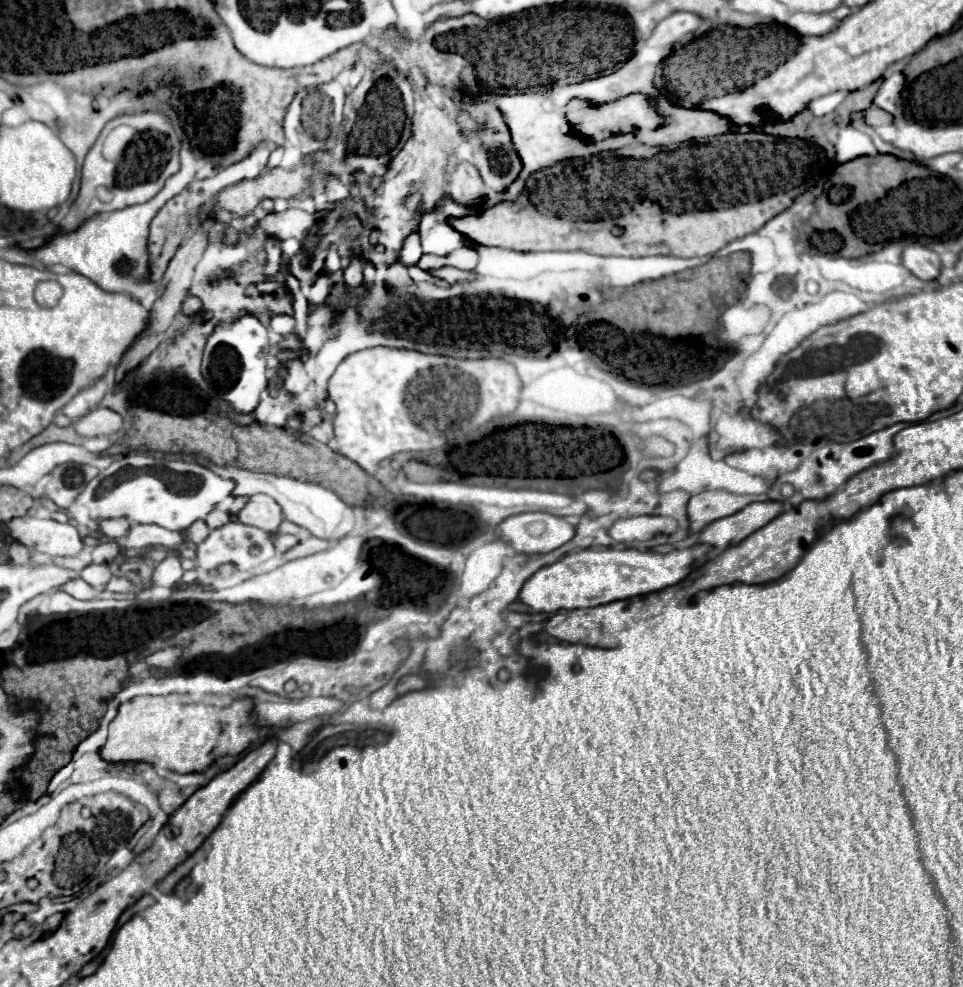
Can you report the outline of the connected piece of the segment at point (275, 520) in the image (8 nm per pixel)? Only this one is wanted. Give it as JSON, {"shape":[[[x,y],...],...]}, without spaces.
{"shape":[[[256,494],[248,500],[248,504],[240,510],[238,520],[242,524],[250,524],[256,528],[262,528],[264,532],[272,534],[276,532],[276,528],[282,522],[282,510],[276,504],[276,500],[272,500],[266,494]]]}

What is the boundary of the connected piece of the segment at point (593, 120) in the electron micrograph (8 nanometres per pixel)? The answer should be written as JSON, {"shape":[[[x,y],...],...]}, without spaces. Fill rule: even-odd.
{"shape":[[[640,92],[616,98],[612,102],[600,104],[600,106],[596,106],[594,102],[588,102],[588,100],[574,98],[568,104],[566,118],[568,118],[568,126],[572,126],[572,130],[576,130],[576,134],[580,134],[582,138],[588,138],[588,142],[598,142],[604,134],[656,130],[656,128],[660,128],[666,122],[666,116],[662,112],[658,112],[656,106],[652,106],[650,96],[640,94]]]}

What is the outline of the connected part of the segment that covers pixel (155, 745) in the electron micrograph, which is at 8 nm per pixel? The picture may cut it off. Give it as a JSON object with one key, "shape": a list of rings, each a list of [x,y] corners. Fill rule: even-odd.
{"shape":[[[170,694],[170,696],[138,696],[120,706],[116,720],[110,724],[108,742],[100,750],[108,762],[150,762],[156,768],[166,768],[178,774],[204,772],[220,756],[238,756],[258,738],[258,722],[250,720],[254,710],[252,698],[232,696],[196,696],[196,694]]]}

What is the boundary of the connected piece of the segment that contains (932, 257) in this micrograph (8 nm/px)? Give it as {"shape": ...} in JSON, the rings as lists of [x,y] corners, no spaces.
{"shape":[[[918,242],[906,244],[902,254],[902,264],[920,280],[936,280],[942,270],[940,256]]]}

